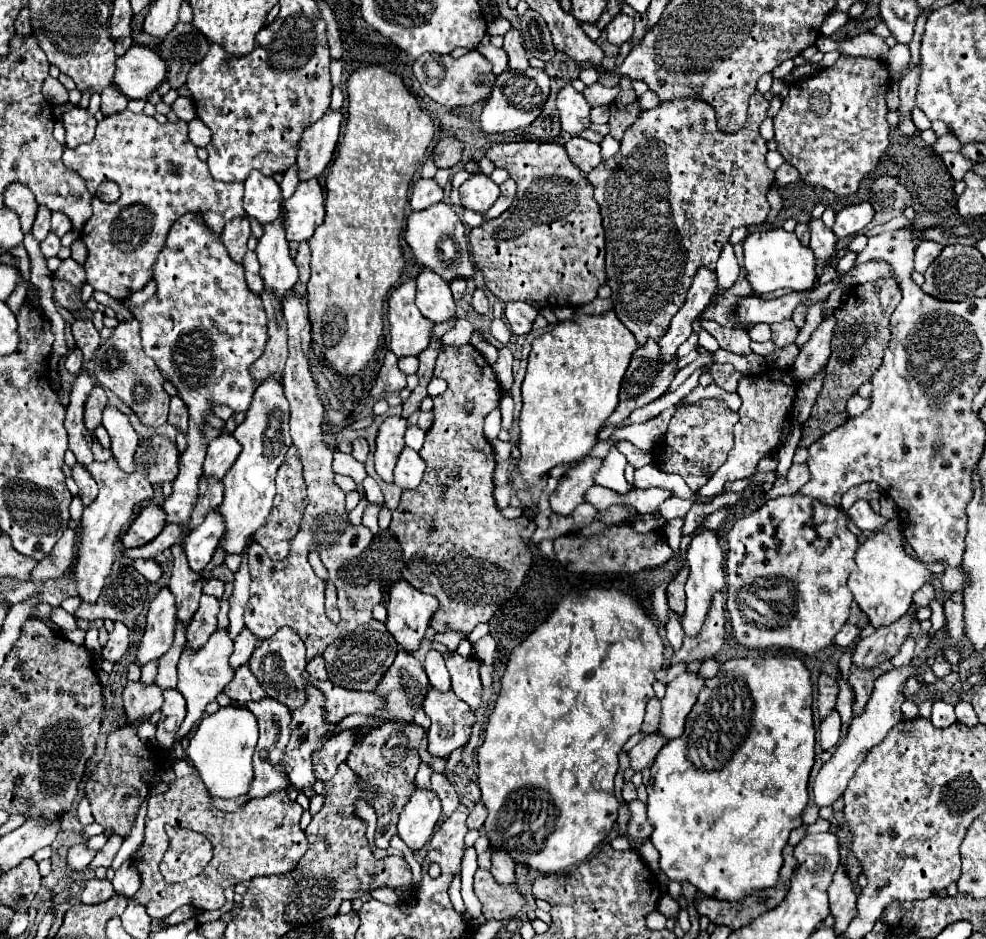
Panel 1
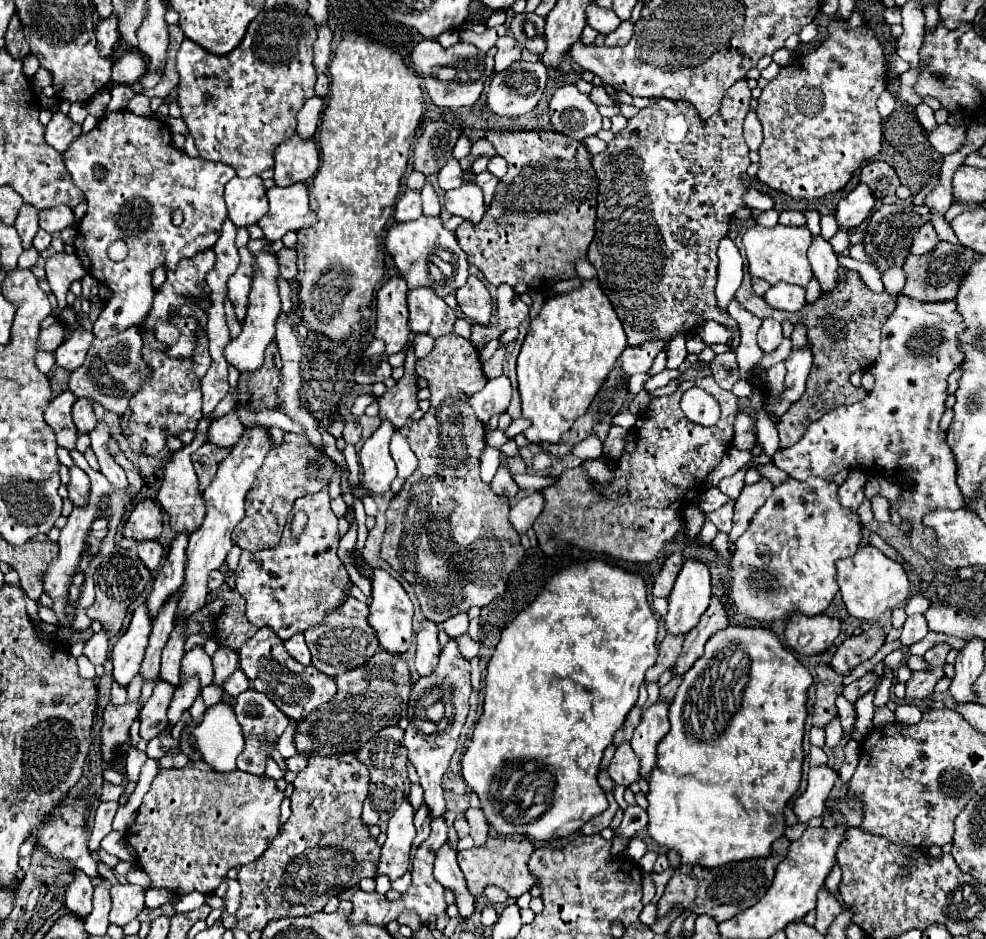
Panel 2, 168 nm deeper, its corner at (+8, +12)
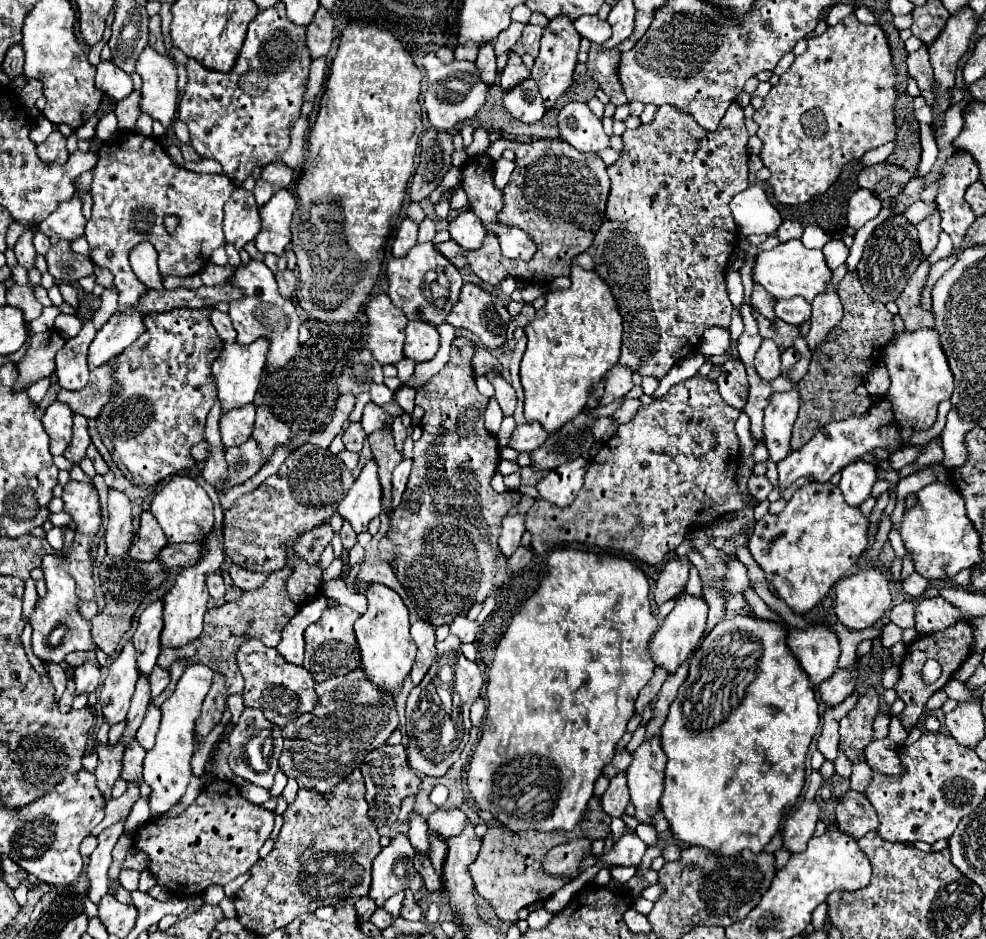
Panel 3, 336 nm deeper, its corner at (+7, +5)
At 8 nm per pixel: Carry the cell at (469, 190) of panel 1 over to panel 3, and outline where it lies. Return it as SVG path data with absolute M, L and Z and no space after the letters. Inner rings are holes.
M462 210L452 222L450 222L450 238L460 244L460 248L464 250L476 250L480 248L484 236L486 236L486 230L484 226L480 224L480 220L476 220L474 212L470 210Z

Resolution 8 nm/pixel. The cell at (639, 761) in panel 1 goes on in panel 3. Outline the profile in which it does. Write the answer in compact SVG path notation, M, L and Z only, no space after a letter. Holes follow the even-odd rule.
M616 774L610 780L608 790L602 796L602 810L612 816L612 818L622 818L628 802L630 802L630 794L628 794L628 786L626 786L626 776L624 774Z

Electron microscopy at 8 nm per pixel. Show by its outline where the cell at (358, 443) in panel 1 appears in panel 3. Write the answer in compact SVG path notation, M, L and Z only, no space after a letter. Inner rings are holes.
M352 422L352 424L348 426L348 430L344 432L342 440L344 440L346 450L350 450L350 452L360 452L360 450L362 450L362 444L364 444L364 440L366 440L366 432L364 432L362 424L360 424L360 422Z

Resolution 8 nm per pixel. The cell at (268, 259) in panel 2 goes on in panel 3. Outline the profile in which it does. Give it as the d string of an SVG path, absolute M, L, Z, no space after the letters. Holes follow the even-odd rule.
M260 338L248 346L240 346L236 342L224 346L220 356L212 364L212 376L214 376L216 394L220 400L222 414L230 412L234 408L242 408L254 400L256 390L260 386L260 376L262 376L266 354L268 354L268 340L264 340L264 338Z

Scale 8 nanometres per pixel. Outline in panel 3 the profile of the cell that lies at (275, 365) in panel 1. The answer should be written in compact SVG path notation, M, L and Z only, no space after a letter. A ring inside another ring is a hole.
M258 406L252 438L258 442L264 456L264 464L266 464L272 452L276 450L276 446L282 446L290 440L290 428L288 424L278 420L268 406Z

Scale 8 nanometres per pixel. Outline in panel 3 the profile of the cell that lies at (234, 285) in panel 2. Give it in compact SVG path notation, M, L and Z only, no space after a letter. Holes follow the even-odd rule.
M250 260L246 266L240 266L232 278L232 284L244 292L242 300L230 302L230 312L228 312L228 316L232 318L234 330L238 332L236 342L246 346L256 342L258 338L266 338L270 342L270 352L266 356L266 372L274 374L288 364L288 360L294 356L298 348L300 318L296 314L296 308L292 300L286 300L278 294L274 274L268 270L264 262Z

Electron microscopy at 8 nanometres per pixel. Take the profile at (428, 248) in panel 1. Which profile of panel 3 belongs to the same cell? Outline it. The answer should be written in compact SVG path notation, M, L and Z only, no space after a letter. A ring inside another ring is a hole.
M426 242L426 244L416 244L408 256L404 258L392 258L388 262L388 268L386 268L386 274L388 274L388 296L392 300L392 304L396 308L400 308L404 312L404 316L408 320L428 320L428 324L432 326L440 326L442 322L446 322L446 316L448 312L452 310L454 302L458 300L458 294L460 294L460 288L462 288L462 276L460 272L444 258L440 256L436 250L434 250L434 244L432 242ZM436 268L442 268L442 272L446 274L448 278L448 298L446 298L446 304L442 308L436 308L424 294L424 278L426 278L426 272L428 270L436 270Z

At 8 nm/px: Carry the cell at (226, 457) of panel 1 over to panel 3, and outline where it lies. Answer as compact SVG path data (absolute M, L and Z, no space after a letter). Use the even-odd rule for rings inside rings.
M248 404L240 410L232 410L228 414L222 414L220 436L222 436L222 444L226 448L244 444L250 438L252 426L254 426L254 414L256 414L254 404Z

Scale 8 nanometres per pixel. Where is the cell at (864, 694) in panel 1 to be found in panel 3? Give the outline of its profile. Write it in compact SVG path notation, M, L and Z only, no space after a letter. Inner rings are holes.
M868 688L868 692L858 700L856 708L840 720L838 750L842 750L852 764L864 756L864 748L872 742L872 724L876 714L878 692L874 688Z

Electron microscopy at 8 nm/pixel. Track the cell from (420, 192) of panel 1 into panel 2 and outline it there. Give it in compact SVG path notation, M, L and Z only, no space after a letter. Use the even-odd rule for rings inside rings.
M407 189L395 207L395 219L411 221L411 219L417 219L419 215L421 215L421 193Z

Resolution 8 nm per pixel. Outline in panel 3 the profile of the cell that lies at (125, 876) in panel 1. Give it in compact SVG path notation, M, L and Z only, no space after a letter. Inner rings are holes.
M122 870L120 872L120 884L126 888L126 890L130 890L130 892L134 892L136 888L138 888L138 870Z

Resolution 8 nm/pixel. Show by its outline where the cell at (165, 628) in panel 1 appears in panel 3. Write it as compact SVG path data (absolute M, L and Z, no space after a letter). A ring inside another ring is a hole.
M132 642L124 646L120 656L112 662L108 676L102 682L98 702L102 704L104 720L114 726L126 718L130 698L134 694L134 686L138 680L136 670L136 652Z

